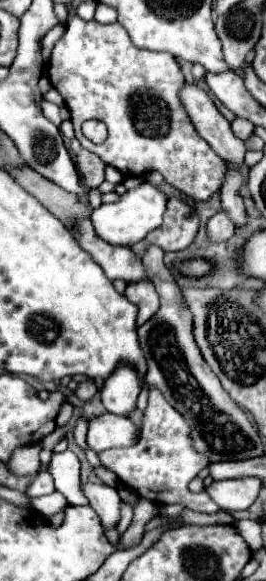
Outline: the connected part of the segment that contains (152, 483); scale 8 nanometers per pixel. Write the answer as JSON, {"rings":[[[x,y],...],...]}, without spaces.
{"rings":[[[150,389],[148,409],[142,419],[142,439],[134,447],[102,451],[100,461],[104,467],[114,471],[118,479],[128,485],[140,497],[152,497],[160,505],[180,503],[194,511],[216,513],[218,505],[206,493],[190,493],[188,485],[199,472],[210,464],[208,455],[198,453],[192,445],[190,425],[186,419],[162,397],[158,389]]]}

